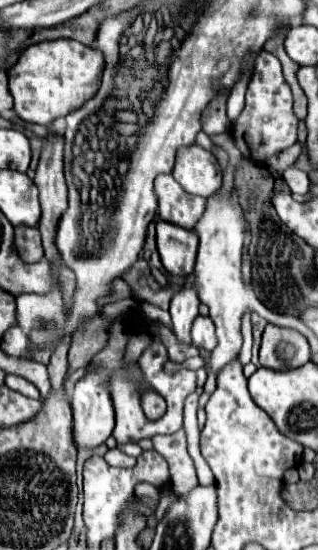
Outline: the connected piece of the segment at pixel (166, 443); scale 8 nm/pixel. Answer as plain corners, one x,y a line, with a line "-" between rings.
177,431
173,435
165,437
153,437
153,447
159,451
167,461
172,479
173,493
187,495
191,489
199,485
197,475
195,475
195,465
193,459
187,453
187,443
185,443
185,431

